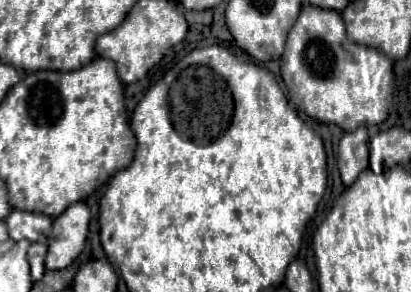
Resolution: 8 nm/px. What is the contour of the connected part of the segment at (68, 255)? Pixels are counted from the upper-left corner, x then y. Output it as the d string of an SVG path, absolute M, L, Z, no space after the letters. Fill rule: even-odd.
M84 202L72 204L66 212L54 218L52 236L48 236L48 270L66 268L80 256L88 236L88 222L90 208Z

